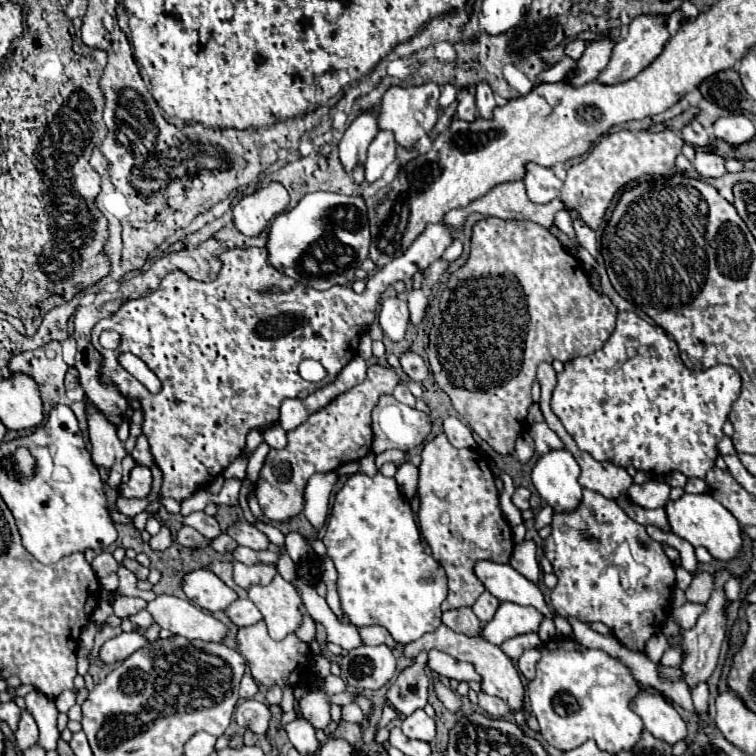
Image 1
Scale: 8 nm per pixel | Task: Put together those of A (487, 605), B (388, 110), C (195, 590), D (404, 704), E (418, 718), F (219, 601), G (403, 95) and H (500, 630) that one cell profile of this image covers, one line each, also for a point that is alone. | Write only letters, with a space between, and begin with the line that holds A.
A
B G
C F
D
E
H

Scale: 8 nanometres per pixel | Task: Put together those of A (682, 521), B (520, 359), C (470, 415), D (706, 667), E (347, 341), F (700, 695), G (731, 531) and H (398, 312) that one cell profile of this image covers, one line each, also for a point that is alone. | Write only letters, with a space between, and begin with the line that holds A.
A G
B C
D
E
F
H

